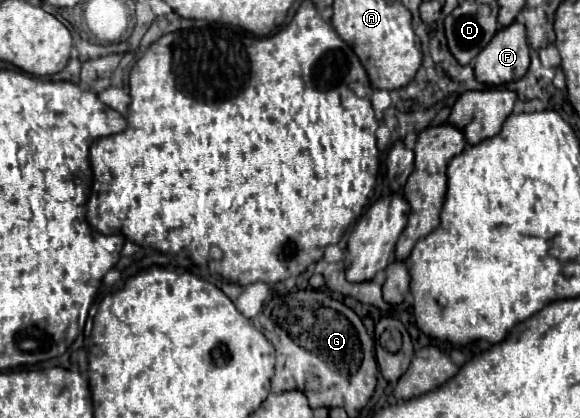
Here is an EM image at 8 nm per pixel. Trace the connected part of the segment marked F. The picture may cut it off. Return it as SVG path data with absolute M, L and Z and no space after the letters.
M512 22L508 28L502 28L496 32L496 36L490 40L490 44L476 56L474 72L476 78L488 86L500 86L510 80L518 80L526 74L530 66L530 46L526 40L526 28L522 22Z

